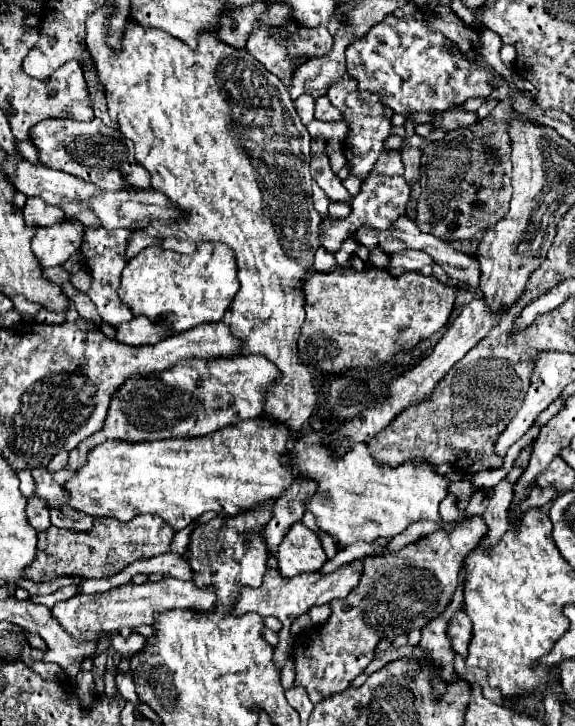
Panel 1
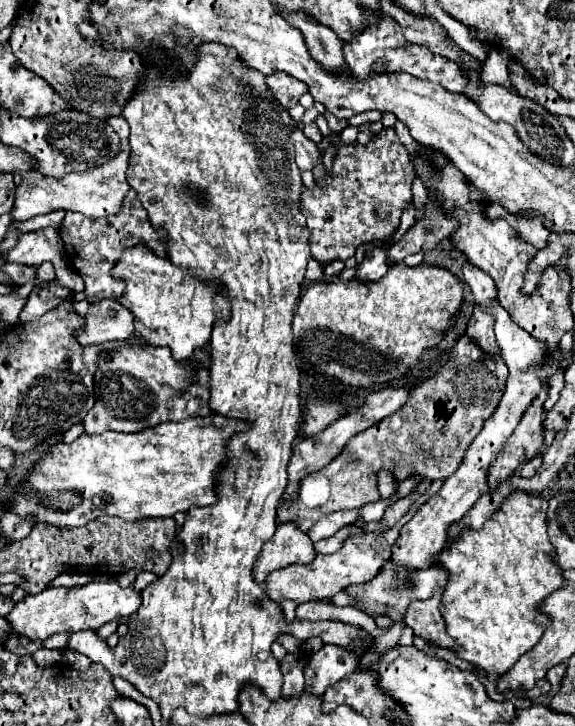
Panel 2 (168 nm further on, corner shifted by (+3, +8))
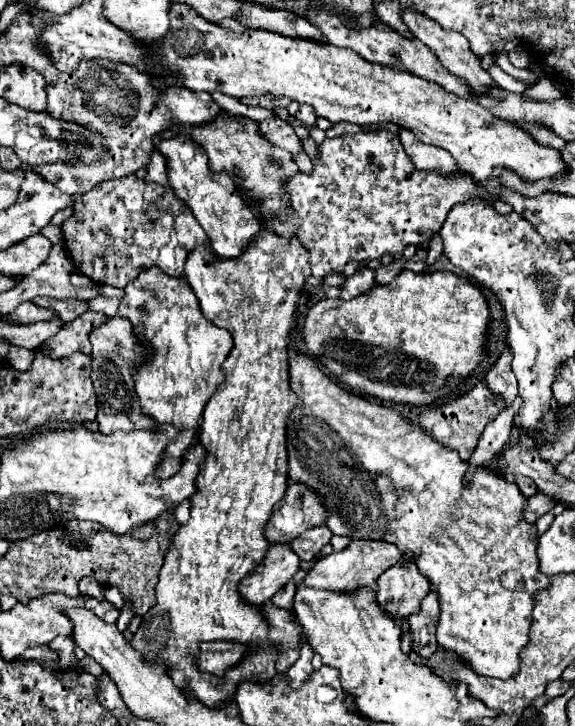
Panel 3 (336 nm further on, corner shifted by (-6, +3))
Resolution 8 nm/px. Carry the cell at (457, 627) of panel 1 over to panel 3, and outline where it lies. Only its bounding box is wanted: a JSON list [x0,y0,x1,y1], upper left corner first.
[410,591,438,659]

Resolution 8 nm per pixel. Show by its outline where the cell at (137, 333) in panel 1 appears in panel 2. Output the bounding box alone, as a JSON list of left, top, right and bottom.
[75,300,135,344]

